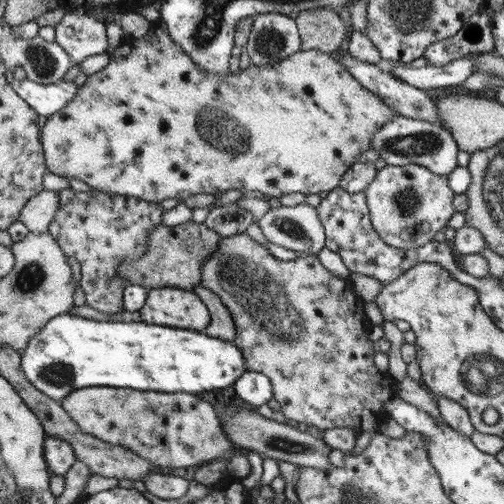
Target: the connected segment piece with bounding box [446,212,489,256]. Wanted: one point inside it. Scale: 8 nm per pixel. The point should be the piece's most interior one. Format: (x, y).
(468, 240)

